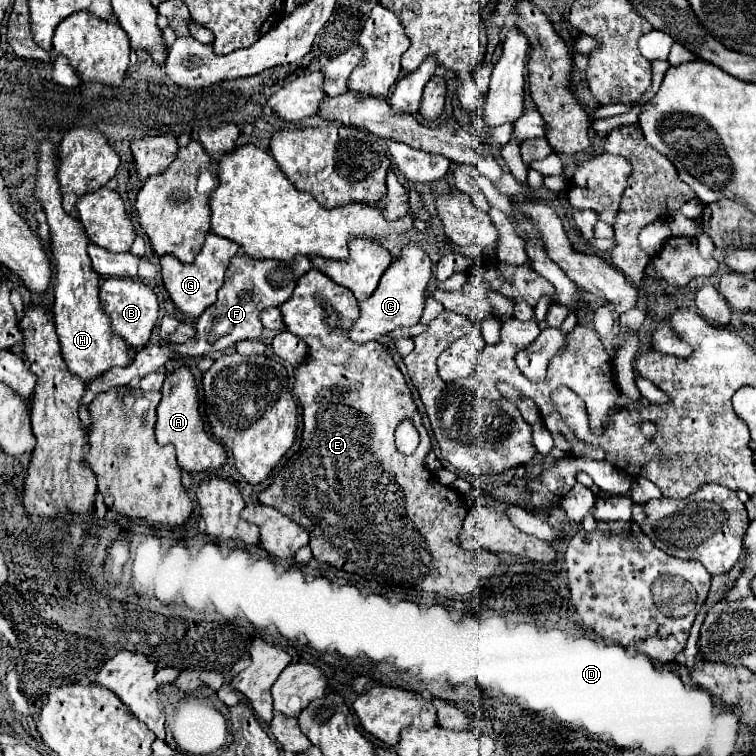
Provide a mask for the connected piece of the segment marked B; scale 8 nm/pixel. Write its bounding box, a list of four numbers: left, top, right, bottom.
[100,277,158,349]

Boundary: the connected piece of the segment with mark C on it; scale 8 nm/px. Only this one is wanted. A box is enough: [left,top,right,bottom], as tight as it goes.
[348,245,432,343]

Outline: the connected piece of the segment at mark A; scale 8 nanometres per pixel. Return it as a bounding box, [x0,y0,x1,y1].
[154,365,226,475]

